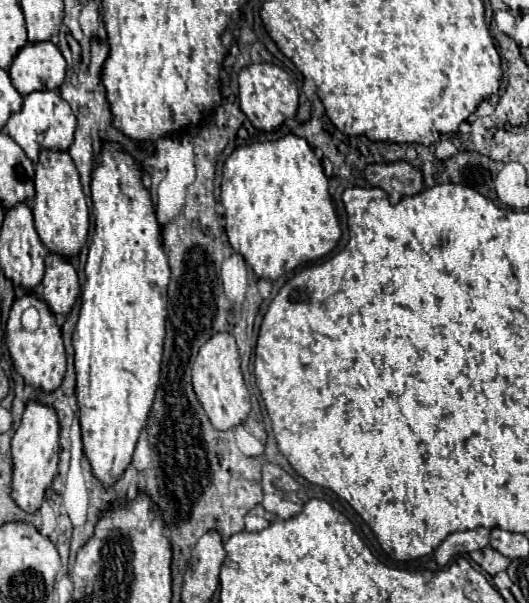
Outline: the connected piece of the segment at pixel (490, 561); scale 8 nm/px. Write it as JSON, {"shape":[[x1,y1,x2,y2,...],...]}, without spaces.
{"shape":[[484,547,482,551,476,551,476,553,470,553,470,557,490,575,496,575,500,571,506,571,506,567,510,565,510,559,504,557,502,553,498,553,496,549,492,547]]}

